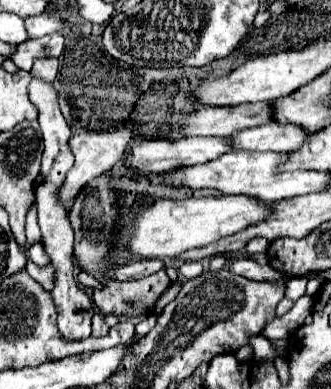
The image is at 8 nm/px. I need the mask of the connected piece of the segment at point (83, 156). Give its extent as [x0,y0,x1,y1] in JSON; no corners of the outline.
[61,128,135,210]

